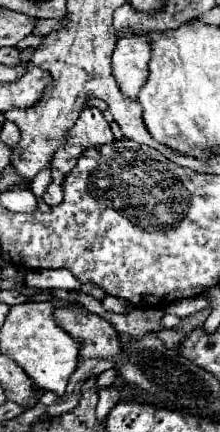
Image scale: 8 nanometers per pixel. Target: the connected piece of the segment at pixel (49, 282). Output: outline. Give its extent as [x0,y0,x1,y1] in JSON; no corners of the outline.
[26,271,80,289]

